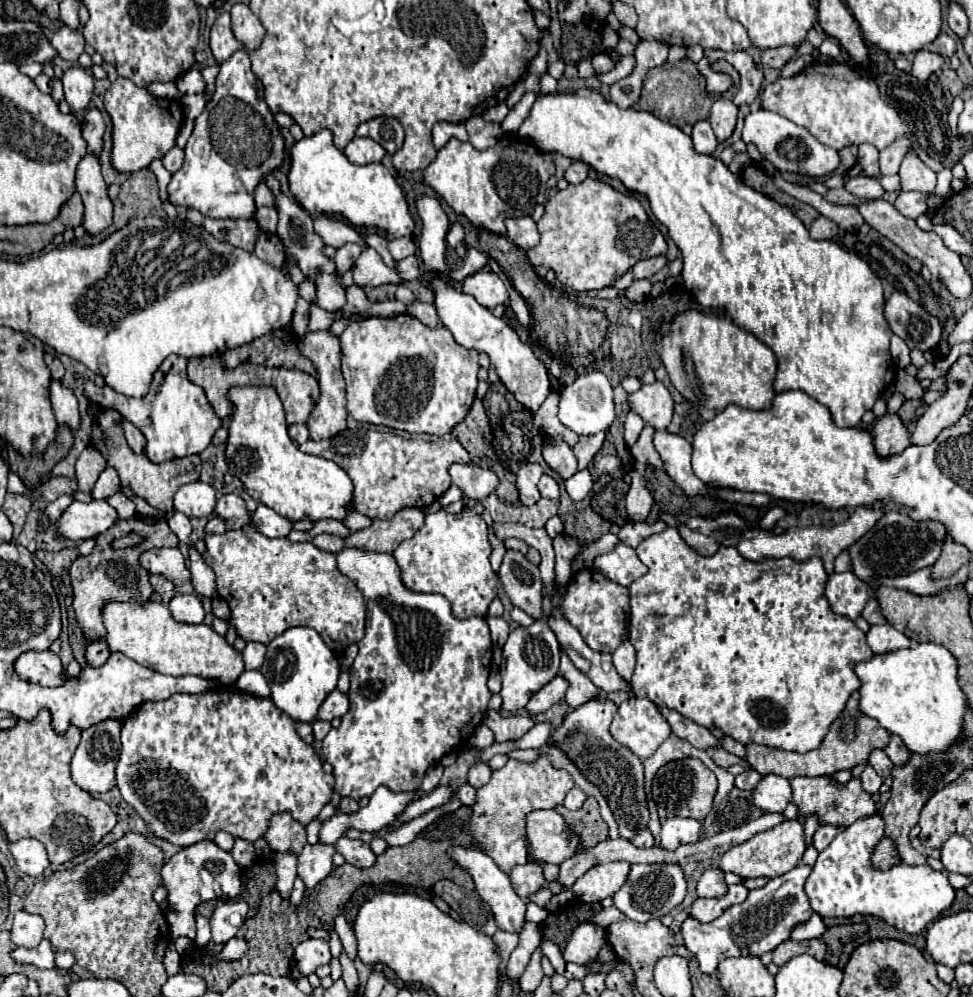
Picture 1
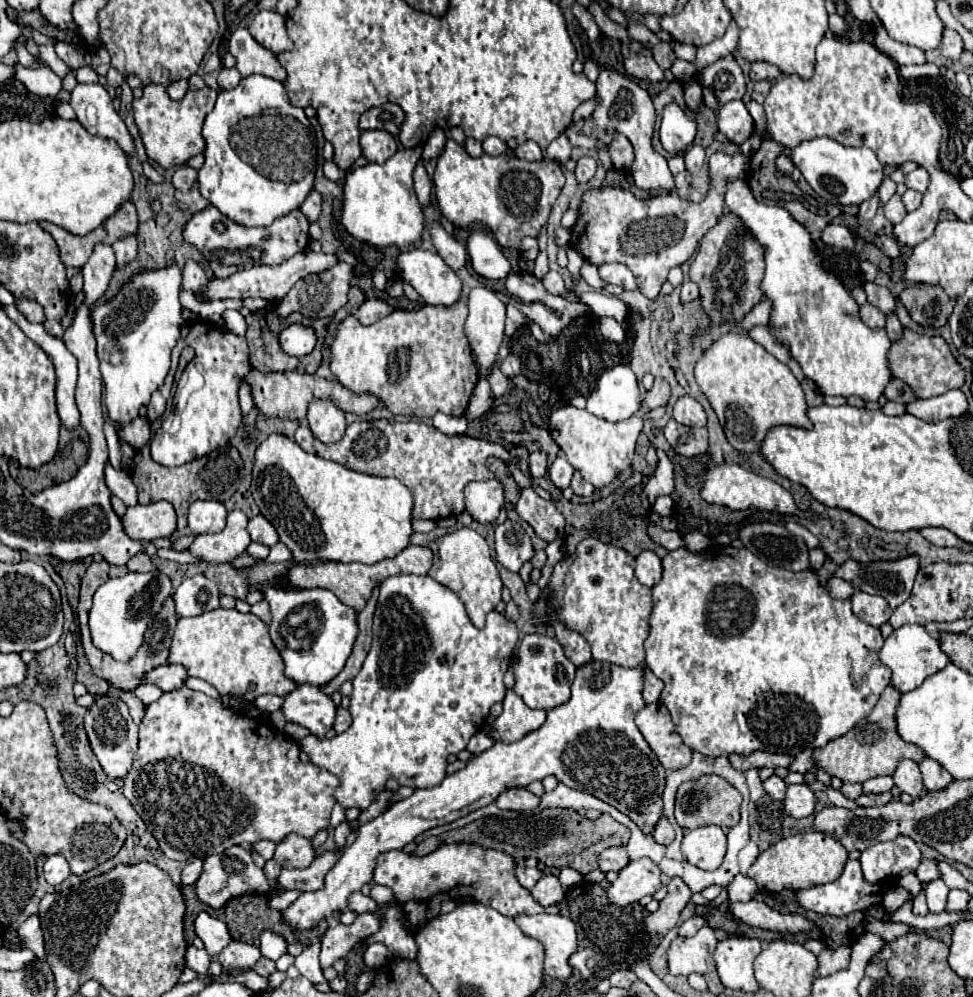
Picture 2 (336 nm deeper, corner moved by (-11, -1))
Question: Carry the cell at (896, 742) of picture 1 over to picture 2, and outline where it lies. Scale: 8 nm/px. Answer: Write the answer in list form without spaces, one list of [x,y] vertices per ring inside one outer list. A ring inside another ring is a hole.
[[[925,757],[921,763],[921,775],[923,775],[923,783],[925,783],[925,789],[927,791],[941,791],[941,789],[947,789],[947,785],[953,781],[953,777],[933,759]]]

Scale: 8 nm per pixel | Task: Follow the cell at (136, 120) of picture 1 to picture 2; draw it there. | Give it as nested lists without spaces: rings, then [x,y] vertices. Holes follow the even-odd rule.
[[[155,83],[145,85],[143,97],[133,101],[133,113],[135,113],[135,123],[149,159],[157,161],[161,167],[167,169],[167,167],[181,167],[191,157],[203,153],[205,139],[201,135],[201,127],[203,127],[205,115],[215,105],[215,99],[217,99],[217,91],[211,87],[189,91],[183,99],[173,101],[167,95],[165,85],[155,85]]]

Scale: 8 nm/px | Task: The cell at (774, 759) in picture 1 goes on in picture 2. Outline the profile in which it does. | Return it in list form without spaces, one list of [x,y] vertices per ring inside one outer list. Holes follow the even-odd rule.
[[[887,687],[875,709],[869,713],[869,717],[861,719],[857,727],[853,727],[849,733],[843,737],[837,737],[829,741],[825,747],[815,751],[815,763],[827,771],[829,775],[839,777],[841,781],[847,783],[863,783],[867,779],[879,777],[879,775],[893,775],[895,767],[901,759],[911,759],[911,761],[923,761],[927,755],[913,743],[905,743],[899,733],[897,733],[897,721],[895,721],[895,709],[899,705],[901,693],[895,687]]]

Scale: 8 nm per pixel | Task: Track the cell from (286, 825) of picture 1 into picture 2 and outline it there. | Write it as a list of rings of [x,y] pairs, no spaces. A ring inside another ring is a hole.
[[[293,833],[277,845],[273,859],[275,859],[275,863],[279,863],[285,869],[305,869],[315,859],[315,851],[313,851],[309,839]]]

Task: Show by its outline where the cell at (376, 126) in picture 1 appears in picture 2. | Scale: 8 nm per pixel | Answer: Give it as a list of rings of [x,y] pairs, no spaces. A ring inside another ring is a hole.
[[[385,103],[385,105],[365,111],[359,119],[359,127],[363,131],[365,129],[383,129],[383,131],[389,131],[391,135],[397,135],[403,119],[405,119],[405,113],[399,105]]]

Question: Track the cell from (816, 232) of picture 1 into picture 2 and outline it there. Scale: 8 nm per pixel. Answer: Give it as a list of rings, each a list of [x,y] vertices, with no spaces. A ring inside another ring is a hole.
[[[829,223],[829,225],[823,229],[821,239],[823,239],[825,245],[839,247],[839,249],[845,249],[845,251],[851,251],[851,249],[855,247],[855,239],[853,239],[853,235],[849,233],[849,229],[843,227],[843,225],[837,225],[837,223]]]

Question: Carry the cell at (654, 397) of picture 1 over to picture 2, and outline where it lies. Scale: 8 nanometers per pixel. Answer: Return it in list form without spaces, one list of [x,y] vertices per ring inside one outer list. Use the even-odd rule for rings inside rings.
[[[683,395],[677,399],[677,403],[673,405],[673,419],[687,427],[705,427],[707,425],[707,415],[705,415],[701,403],[689,395]]]

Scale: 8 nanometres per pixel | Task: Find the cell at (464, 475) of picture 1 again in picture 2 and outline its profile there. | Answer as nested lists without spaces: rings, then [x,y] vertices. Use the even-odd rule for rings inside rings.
[[[497,479],[475,481],[465,487],[465,511],[479,523],[495,523],[503,507],[503,487]]]

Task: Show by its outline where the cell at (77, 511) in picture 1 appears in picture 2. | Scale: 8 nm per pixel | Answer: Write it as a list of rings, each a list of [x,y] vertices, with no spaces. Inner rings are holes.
[[[169,501],[129,507],[123,517],[123,529],[135,541],[171,537],[177,529],[177,515]]]

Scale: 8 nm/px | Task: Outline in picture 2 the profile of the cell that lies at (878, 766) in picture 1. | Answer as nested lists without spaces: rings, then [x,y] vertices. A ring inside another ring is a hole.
[[[903,759],[897,765],[897,771],[895,771],[893,779],[895,779],[895,785],[899,787],[899,791],[909,793],[913,799],[917,799],[921,795],[921,791],[923,791],[921,771],[919,771],[919,765],[915,761]]]

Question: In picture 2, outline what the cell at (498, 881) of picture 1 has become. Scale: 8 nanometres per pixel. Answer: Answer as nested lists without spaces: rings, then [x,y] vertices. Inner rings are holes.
[[[519,915],[515,917],[525,935],[539,939],[545,945],[545,975],[569,979],[573,969],[569,957],[577,951],[577,927],[563,915]]]

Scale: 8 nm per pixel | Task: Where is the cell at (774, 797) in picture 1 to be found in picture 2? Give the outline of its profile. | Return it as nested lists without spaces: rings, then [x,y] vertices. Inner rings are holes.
[[[789,785],[783,805],[785,805],[785,811],[791,817],[803,819],[803,817],[809,817],[815,811],[817,797],[807,785]]]

